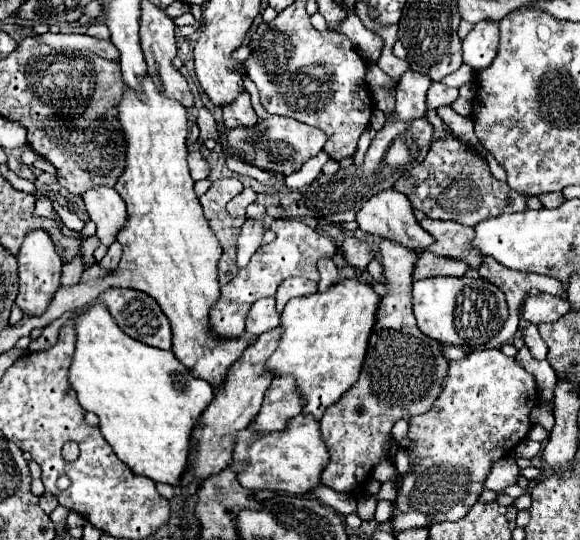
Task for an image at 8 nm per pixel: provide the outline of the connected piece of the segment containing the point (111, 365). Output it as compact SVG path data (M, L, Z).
M104 302L76 310L70 322L76 330L76 350L68 380L80 406L98 414L102 436L132 472L178 486L186 470L192 428L214 398L212 386L194 378L172 350L148 346L120 332Z

